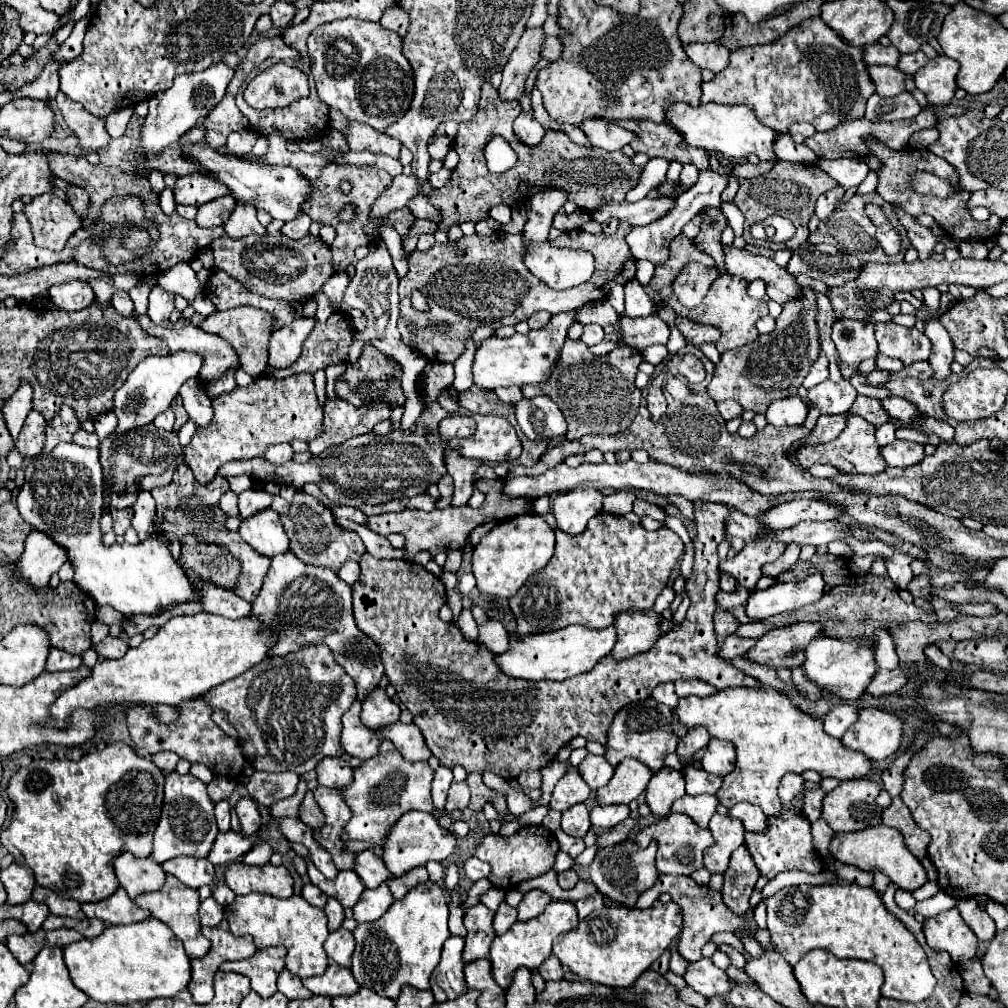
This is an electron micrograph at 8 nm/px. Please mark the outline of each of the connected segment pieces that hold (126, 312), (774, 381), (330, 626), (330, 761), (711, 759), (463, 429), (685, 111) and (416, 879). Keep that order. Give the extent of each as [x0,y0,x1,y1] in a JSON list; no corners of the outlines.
[[112,292,134,318],[708,288,820,414],[250,552,384,700],[316,758,354,788],[700,738,736,776],[438,416,474,438],[668,102,778,162],[386,866,428,900]]

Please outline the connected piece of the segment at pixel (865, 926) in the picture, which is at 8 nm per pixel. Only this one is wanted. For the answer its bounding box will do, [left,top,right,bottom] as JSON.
[766,879,936,1002]

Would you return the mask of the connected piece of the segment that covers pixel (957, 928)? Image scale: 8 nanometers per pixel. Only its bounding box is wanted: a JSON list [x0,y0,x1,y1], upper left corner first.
[924,908,978,964]

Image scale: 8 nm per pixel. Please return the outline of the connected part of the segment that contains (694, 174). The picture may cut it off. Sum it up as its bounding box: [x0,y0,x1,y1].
[670,166,698,200]

